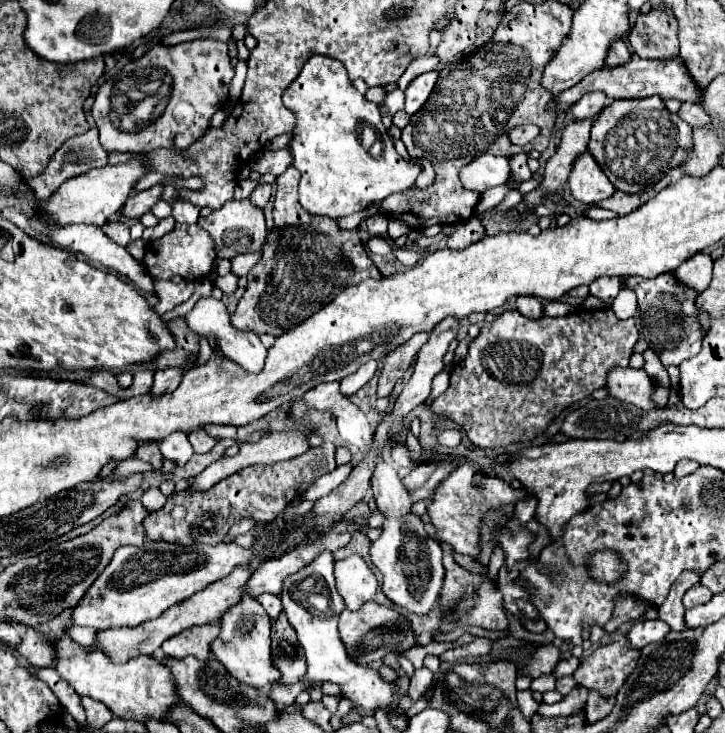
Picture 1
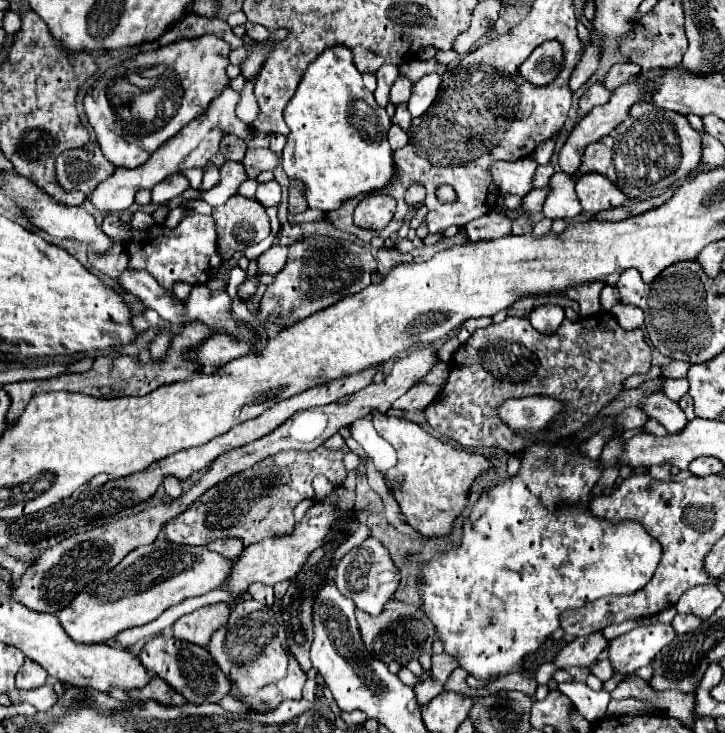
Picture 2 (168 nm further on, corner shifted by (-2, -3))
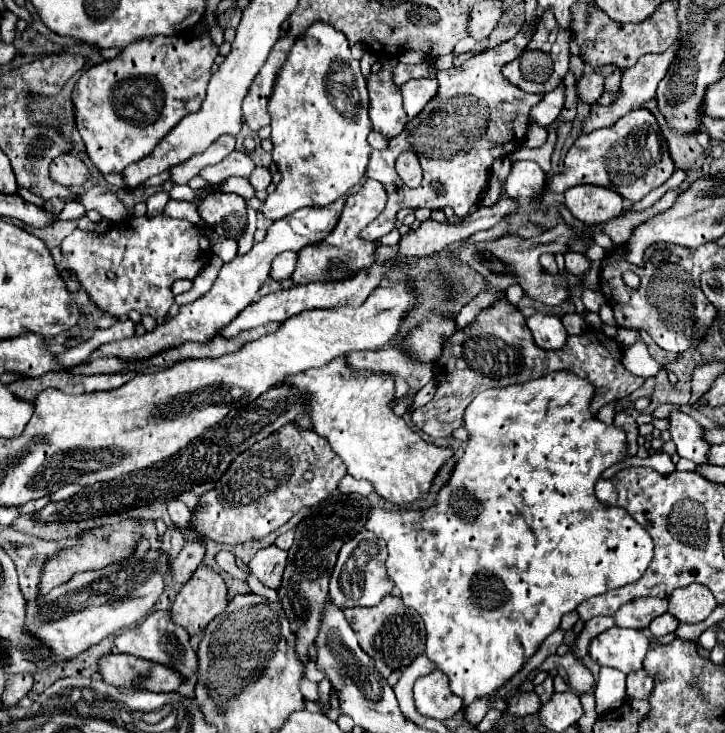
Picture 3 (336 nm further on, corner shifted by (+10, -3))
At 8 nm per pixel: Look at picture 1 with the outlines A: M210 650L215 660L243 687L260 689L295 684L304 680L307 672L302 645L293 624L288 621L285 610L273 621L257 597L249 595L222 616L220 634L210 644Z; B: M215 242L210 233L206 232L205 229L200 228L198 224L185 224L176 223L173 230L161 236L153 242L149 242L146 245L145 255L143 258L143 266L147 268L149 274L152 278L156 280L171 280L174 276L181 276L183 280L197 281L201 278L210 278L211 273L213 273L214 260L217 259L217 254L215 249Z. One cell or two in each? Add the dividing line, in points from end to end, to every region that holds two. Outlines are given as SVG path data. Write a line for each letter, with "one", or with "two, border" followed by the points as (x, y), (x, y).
A: two, border (272, 620), (270, 626), (270, 647), (273, 664), (281, 674), (278, 680), (279, 684)
B: one

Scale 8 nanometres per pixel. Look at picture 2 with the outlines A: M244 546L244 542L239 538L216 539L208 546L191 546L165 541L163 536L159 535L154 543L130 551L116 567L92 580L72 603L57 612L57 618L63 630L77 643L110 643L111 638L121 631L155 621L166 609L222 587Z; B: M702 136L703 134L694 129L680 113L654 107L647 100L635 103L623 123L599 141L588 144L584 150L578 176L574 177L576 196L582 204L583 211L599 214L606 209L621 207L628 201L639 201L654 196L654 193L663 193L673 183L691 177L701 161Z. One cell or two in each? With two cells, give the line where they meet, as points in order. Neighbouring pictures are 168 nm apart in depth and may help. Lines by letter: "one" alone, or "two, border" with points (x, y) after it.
A: two, border (207, 548), (215, 550), (233, 561)
B: two, border (578, 175), (588, 171), (600, 173), (607, 177), (628, 200)

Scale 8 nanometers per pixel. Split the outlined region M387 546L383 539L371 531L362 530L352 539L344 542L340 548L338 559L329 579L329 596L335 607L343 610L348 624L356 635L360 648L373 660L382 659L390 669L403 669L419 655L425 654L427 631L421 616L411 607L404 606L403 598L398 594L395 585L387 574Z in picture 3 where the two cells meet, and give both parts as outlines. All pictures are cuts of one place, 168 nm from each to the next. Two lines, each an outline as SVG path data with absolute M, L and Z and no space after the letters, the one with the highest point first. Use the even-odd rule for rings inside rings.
M362 530L344 542L329 579L331 603L340 610L359 606L373 607L378 605L384 596L396 591L393 581L387 574L387 555L386 543L371 531Z
M391 592L373 607L352 607L343 610L348 624L356 635L360 648L373 660L382 659L390 669L403 669L419 655L425 654L427 631L421 616L404 606L403 598Z

